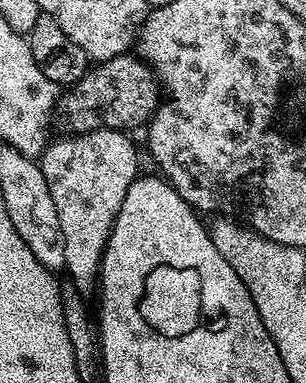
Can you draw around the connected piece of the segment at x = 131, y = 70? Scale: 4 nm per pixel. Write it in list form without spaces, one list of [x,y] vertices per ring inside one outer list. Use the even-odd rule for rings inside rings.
[[[125,52],[88,68],[87,74],[60,96],[57,102],[57,121],[63,124],[62,132],[67,135],[88,133],[98,129],[132,131],[131,129],[140,128],[139,130],[142,130],[150,122],[152,115],[155,114],[155,108],[158,107],[160,100],[159,80],[155,78],[154,71],[148,67],[147,62],[142,57]]]

